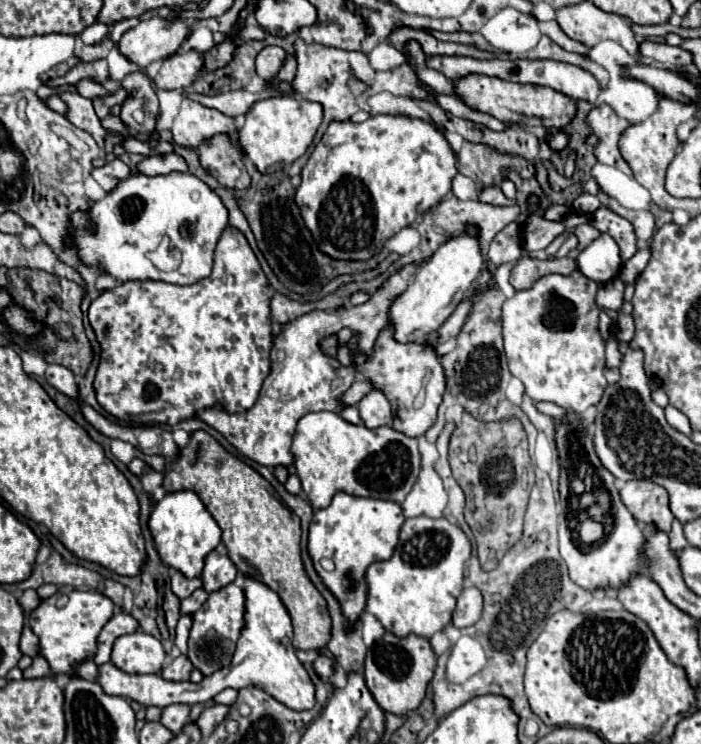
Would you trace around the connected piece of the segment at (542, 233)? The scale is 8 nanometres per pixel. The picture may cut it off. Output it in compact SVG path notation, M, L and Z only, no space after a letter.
M529 215L521 227L523 247L527 251L541 251L563 231L565 231L565 225L559 221L547 221L539 215Z

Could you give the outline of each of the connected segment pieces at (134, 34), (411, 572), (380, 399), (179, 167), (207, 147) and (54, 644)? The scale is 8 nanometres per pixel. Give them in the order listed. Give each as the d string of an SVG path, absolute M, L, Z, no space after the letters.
M151 17L129 29L121 41L119 51L139 67L147 67L157 59L173 55L189 37L189 25L183 19Z
M405 519L393 557L387 561L375 561L365 571L367 611L375 615L387 631L399 637L415 633L429 639L451 623L455 599L463 589L465 563L469 557L469 537L449 519Z
M377 389L369 391L357 403L357 407L359 407L359 413L361 413L363 425L369 427L369 429L377 429L377 427L383 427L383 425L391 425L391 421L393 421L393 413L391 413L389 401Z
M165 153L165 155L145 157L143 161L137 163L137 169L147 177L155 177L155 175L171 173L171 171L187 171L187 163L177 153Z
M213 135L197 149L201 167L227 189L247 189L251 177L245 169L245 153L229 135Z
M71 591L67 595L67 605L63 609L57 609L57 597L59 595L43 599L41 605L29 615L27 623L39 637L39 653L47 659L53 673L71 677L75 665L79 665L81 661L91 661L95 657L97 635L103 629L103 625L111 619L115 605L97 591Z

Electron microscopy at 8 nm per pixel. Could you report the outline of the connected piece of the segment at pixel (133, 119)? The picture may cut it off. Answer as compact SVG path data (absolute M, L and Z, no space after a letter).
M135 71L121 81L129 99L121 105L121 119L129 127L129 135L147 139L155 131L157 123L157 95L147 73Z

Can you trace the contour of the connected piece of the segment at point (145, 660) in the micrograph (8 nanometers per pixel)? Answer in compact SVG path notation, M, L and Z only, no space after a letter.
M143 631L121 635L111 651L111 663L125 673L157 673L163 661L161 641Z

